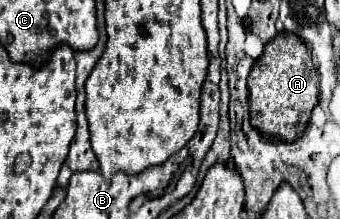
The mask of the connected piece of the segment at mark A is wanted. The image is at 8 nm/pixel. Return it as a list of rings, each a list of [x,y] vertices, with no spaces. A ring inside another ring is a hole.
[[[288,31],[278,33],[266,43],[262,57],[254,63],[248,77],[250,123],[262,135],[282,141],[296,141],[310,123],[310,113],[318,103],[318,73],[304,41]]]

